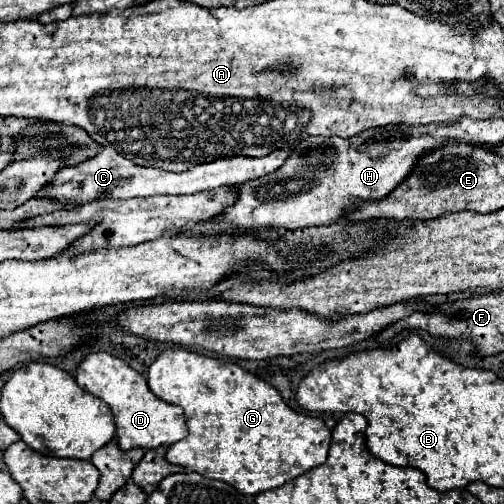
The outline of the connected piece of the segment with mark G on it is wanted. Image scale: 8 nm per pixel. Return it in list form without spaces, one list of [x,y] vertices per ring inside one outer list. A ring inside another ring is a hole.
[[[166,349],[148,367],[146,379],[150,391],[156,397],[180,405],[186,415],[188,437],[174,443],[166,451],[166,459],[174,465],[182,465],[210,479],[226,481],[246,495],[258,495],[266,489],[276,489],[284,485],[286,481],[298,477],[300,473],[306,473],[312,467],[322,465],[328,457],[330,431],[324,421],[320,417],[292,411],[272,385],[244,371],[236,363],[212,359],[186,349]]]

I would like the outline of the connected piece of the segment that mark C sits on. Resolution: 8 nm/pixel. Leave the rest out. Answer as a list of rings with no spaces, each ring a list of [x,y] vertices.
[[[108,147],[108,149],[102,149],[100,155],[76,167],[60,169],[52,181],[40,187],[40,193],[60,203],[72,203],[72,205],[76,203],[86,205],[86,203],[102,201],[102,199],[130,199],[130,197],[150,197],[150,195],[192,195],[198,191],[210,191],[210,189],[224,187],[224,185],[236,185],[236,183],[244,183],[248,179],[256,179],[266,173],[272,173],[276,171],[276,167],[284,163],[284,159],[288,157],[288,151],[290,149],[276,149],[266,157],[244,157],[244,155],[220,157],[210,163],[194,165],[192,169],[184,173],[170,173],[170,171],[156,169],[156,167],[134,165],[132,161],[124,159],[118,151]]]

